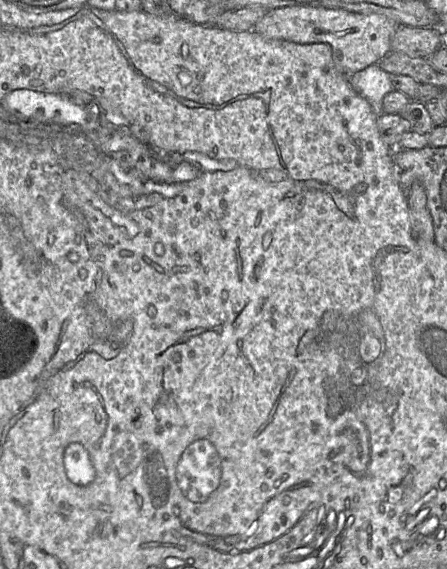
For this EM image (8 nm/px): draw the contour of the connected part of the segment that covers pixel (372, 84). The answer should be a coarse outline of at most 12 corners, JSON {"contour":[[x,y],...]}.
{"contour":[[377,63],[348,76],[351,86],[383,114],[394,90],[390,73]]}

